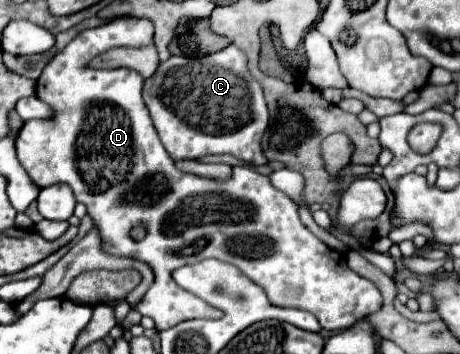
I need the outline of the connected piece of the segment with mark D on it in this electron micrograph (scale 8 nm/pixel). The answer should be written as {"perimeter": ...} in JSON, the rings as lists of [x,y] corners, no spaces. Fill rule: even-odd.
{"perimeter":[[[118,18],[110,24],[104,24],[104,26],[98,26],[98,28],[90,28],[90,30],[84,30],[80,32],[62,52],[58,52],[44,68],[42,76],[36,80],[36,96],[40,100],[44,100],[46,104],[50,104],[54,108],[54,118],[50,118],[48,122],[40,122],[40,120],[28,120],[24,122],[18,136],[16,136],[16,152],[18,152],[18,160],[20,164],[24,166],[24,170],[28,172],[30,180],[38,184],[38,188],[46,188],[46,186],[52,186],[52,184],[58,184],[58,182],[64,182],[68,184],[72,190],[74,190],[74,198],[78,202],[82,202],[88,210],[88,216],[92,218],[94,222],[94,228],[98,230],[100,234],[100,242],[102,242],[102,248],[104,252],[112,254],[112,256],[126,256],[126,258],[134,258],[134,260],[140,260],[144,264],[148,264],[154,272],[154,282],[152,286],[148,288],[148,292],[144,294],[142,302],[138,302],[136,310],[142,314],[142,316],[150,316],[154,322],[156,322],[156,330],[168,330],[184,320],[192,320],[192,318],[217,318],[221,317],[221,312],[206,304],[199,298],[194,299],[194,294],[180,288],[174,278],[172,278],[172,272],[180,266],[186,266],[186,264],[196,264],[200,260],[206,260],[206,258],[216,258],[216,260],[224,260],[228,264],[234,264],[244,276],[248,276],[250,280],[254,280],[258,286],[264,288],[268,300],[274,304],[274,306],[284,306],[284,308],[300,308],[300,310],[308,310],[312,312],[320,324],[324,326],[324,330],[344,330],[344,328],[350,328],[350,324],[354,324],[360,316],[364,314],[372,314],[376,310],[382,308],[382,296],[380,296],[380,290],[376,288],[374,282],[358,276],[354,270],[348,268],[346,264],[346,256],[342,252],[336,252],[332,248],[328,248],[324,242],[320,242],[302,222],[300,222],[300,216],[298,216],[298,206],[288,198],[284,196],[280,190],[276,190],[270,182],[268,176],[264,174],[258,174],[256,170],[252,170],[252,166],[236,166],[234,172],[232,172],[232,178],[230,180],[224,180],[224,182],[216,182],[216,180],[208,180],[208,178],[200,178],[200,176],[194,176],[194,174],[184,174],[180,172],[176,166],[174,166],[174,160],[168,156],[168,152],[164,150],[160,138],[158,138],[158,132],[150,120],[150,114],[148,114],[148,108],[142,100],[142,86],[144,86],[144,78],[136,72],[136,70],[130,70],[130,68],[116,68],[116,70],[92,70],[88,68],[86,64],[96,56],[96,54],[102,54],[110,48],[118,48],[118,46],[128,46],[128,44],[136,44],[136,46],[146,46],[154,40],[154,26],[144,20],[144,18]],[[138,224],[144,224],[146,226],[146,236],[142,240],[132,240],[130,238],[130,230]]]}

